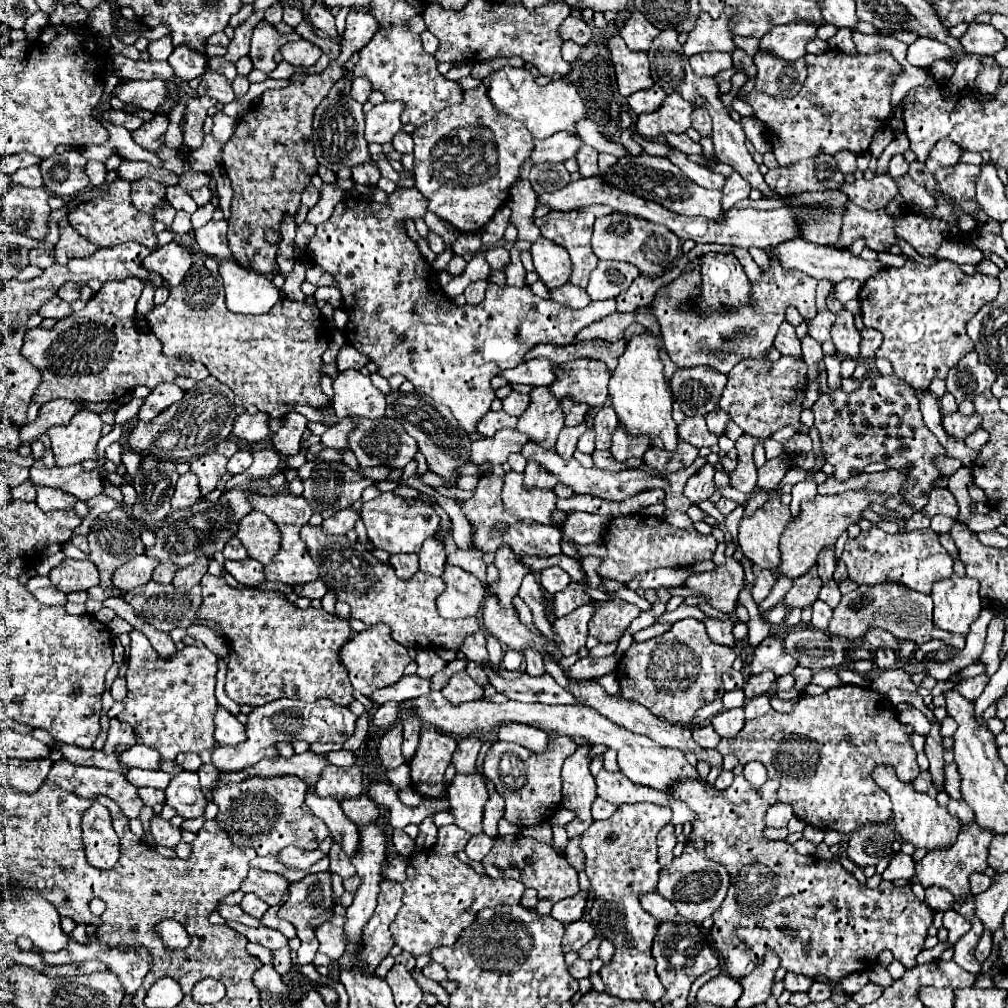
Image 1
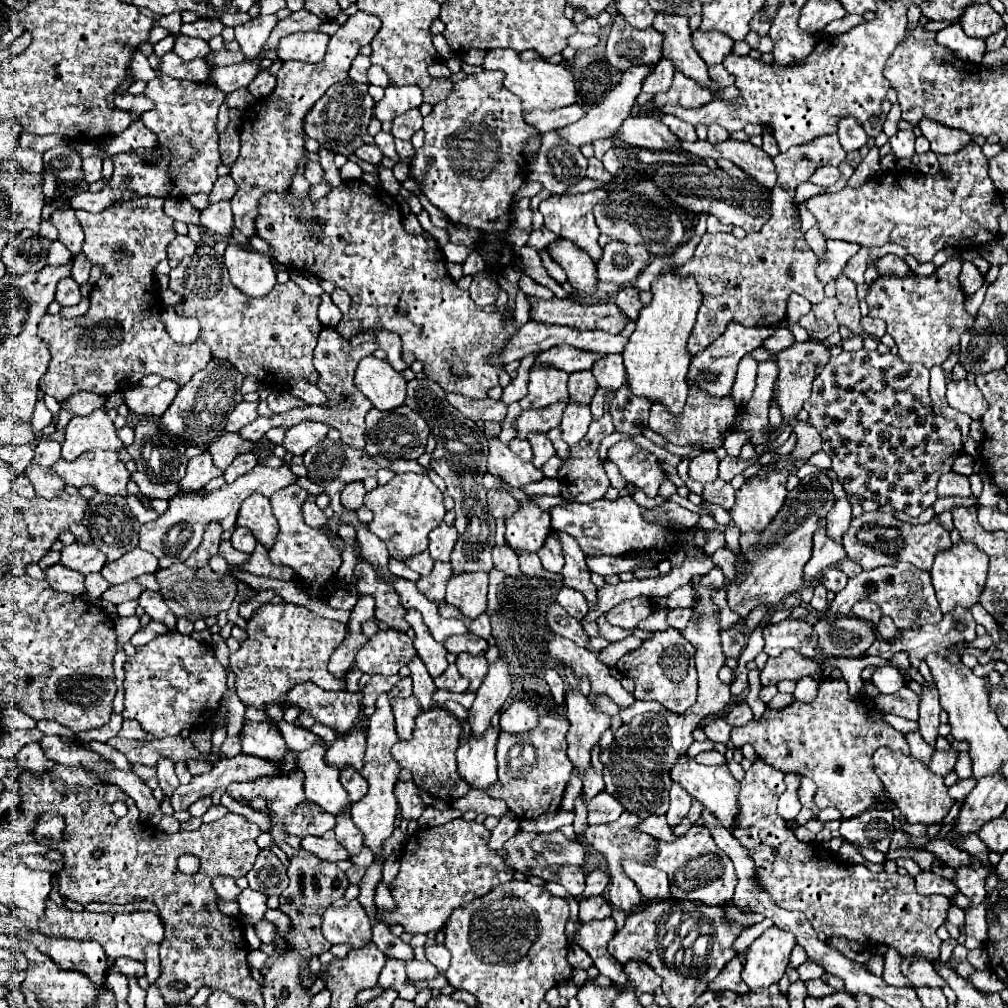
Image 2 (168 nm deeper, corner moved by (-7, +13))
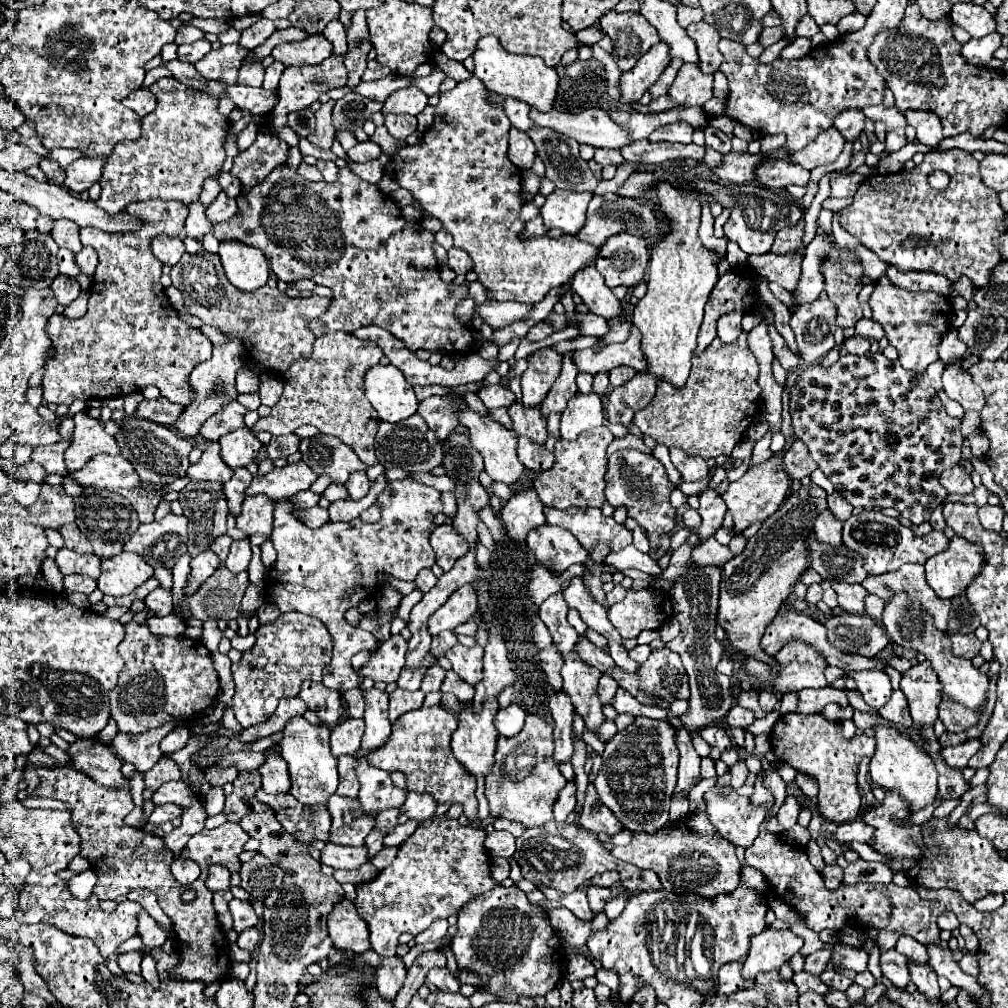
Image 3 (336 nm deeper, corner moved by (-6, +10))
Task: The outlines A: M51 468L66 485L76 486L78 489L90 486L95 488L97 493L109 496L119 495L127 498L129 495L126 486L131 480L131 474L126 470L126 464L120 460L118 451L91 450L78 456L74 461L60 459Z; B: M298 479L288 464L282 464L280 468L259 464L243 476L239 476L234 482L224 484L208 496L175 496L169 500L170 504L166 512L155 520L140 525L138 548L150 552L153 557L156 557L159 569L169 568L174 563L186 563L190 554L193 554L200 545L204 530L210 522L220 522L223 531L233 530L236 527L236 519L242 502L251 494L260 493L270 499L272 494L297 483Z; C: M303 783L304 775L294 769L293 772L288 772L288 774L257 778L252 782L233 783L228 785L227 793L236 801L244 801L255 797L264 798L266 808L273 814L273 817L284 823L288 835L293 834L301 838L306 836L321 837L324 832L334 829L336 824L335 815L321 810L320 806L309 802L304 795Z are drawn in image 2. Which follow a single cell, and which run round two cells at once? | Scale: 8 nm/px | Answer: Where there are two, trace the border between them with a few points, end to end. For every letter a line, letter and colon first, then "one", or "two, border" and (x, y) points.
A: one
B: one
C: one

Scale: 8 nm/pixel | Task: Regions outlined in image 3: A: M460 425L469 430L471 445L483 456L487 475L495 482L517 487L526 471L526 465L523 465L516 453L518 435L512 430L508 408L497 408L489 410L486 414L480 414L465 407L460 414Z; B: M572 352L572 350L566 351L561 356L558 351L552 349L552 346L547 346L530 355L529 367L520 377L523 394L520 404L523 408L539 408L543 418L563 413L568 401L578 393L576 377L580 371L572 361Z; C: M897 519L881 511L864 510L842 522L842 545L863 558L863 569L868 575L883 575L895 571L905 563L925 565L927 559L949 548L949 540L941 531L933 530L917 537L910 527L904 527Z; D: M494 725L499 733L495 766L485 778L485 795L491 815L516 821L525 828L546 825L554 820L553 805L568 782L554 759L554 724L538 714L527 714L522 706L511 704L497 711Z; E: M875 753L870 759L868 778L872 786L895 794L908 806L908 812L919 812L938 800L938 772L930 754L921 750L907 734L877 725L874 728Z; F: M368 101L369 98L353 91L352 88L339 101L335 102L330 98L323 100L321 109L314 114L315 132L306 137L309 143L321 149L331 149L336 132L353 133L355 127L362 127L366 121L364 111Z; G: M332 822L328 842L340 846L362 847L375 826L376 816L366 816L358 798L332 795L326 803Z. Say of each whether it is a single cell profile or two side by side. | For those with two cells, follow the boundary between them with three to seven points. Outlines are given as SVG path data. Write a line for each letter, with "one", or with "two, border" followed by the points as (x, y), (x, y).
A: two, border (487, 412), (493, 419), (511, 430)
B: two, border (562, 356), (558, 377), (542, 399), (541, 404), (537, 407)
C: one
D: two, border (528, 714), (520, 731), (512, 736), (505, 736), (503, 734), (499, 736)
E: one
F: two, border (335, 102), (331, 110), (331, 124), (336, 131)
G: one

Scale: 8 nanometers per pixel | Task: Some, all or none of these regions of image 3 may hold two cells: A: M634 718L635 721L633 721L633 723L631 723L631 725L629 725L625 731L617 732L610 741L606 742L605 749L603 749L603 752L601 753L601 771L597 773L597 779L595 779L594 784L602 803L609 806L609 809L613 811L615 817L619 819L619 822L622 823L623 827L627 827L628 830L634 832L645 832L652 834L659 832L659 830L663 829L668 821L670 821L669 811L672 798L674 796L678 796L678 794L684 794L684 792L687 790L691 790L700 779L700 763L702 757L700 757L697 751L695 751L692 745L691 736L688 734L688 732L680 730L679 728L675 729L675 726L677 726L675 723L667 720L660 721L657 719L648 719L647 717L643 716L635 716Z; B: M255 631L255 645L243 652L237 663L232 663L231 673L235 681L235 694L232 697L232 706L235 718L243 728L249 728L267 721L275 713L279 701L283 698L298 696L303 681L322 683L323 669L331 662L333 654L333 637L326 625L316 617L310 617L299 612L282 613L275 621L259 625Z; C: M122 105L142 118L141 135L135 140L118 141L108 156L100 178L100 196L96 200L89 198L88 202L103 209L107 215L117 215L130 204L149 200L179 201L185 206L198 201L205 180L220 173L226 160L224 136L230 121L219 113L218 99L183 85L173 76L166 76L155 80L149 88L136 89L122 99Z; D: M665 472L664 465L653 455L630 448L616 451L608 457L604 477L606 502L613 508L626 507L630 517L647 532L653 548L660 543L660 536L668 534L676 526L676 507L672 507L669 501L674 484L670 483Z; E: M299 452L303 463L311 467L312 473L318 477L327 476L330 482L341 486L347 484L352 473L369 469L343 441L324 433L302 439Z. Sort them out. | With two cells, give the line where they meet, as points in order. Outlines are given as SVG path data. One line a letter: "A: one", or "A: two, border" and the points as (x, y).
A: two, border (679, 729), (677, 732), (679, 760), (677, 778), (673, 790), (674, 795)
B: one
C: two, border (149, 88), (148, 90), (154, 97), (155, 106), (151, 112), (141, 117)
D: one
E: one

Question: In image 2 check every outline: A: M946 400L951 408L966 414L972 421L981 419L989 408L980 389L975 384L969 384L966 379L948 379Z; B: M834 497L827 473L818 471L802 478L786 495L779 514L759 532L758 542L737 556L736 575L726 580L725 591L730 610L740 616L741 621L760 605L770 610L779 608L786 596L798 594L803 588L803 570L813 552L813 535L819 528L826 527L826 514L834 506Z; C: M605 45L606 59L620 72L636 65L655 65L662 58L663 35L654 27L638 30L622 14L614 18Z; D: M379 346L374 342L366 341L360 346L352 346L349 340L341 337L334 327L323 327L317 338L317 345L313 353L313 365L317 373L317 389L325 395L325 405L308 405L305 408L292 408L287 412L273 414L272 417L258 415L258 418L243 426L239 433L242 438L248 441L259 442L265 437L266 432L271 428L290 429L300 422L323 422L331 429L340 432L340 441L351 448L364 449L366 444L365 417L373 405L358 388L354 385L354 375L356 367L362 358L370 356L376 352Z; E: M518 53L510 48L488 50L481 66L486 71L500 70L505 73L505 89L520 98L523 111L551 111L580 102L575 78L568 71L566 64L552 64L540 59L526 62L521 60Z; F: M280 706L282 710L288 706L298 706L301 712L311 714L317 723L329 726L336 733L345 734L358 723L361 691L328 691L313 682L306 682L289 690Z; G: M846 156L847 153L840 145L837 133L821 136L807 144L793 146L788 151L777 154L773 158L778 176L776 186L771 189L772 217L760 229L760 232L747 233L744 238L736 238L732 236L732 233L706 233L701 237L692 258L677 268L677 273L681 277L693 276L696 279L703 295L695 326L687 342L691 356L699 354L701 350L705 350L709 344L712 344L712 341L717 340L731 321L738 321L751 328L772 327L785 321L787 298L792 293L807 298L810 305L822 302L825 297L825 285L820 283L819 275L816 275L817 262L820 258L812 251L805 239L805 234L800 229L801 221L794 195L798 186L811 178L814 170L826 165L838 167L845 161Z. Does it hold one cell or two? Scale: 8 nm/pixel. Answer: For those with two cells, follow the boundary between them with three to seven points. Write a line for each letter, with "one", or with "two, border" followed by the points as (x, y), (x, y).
A: one
B: one
C: one
D: one
E: one
F: one
G: one

